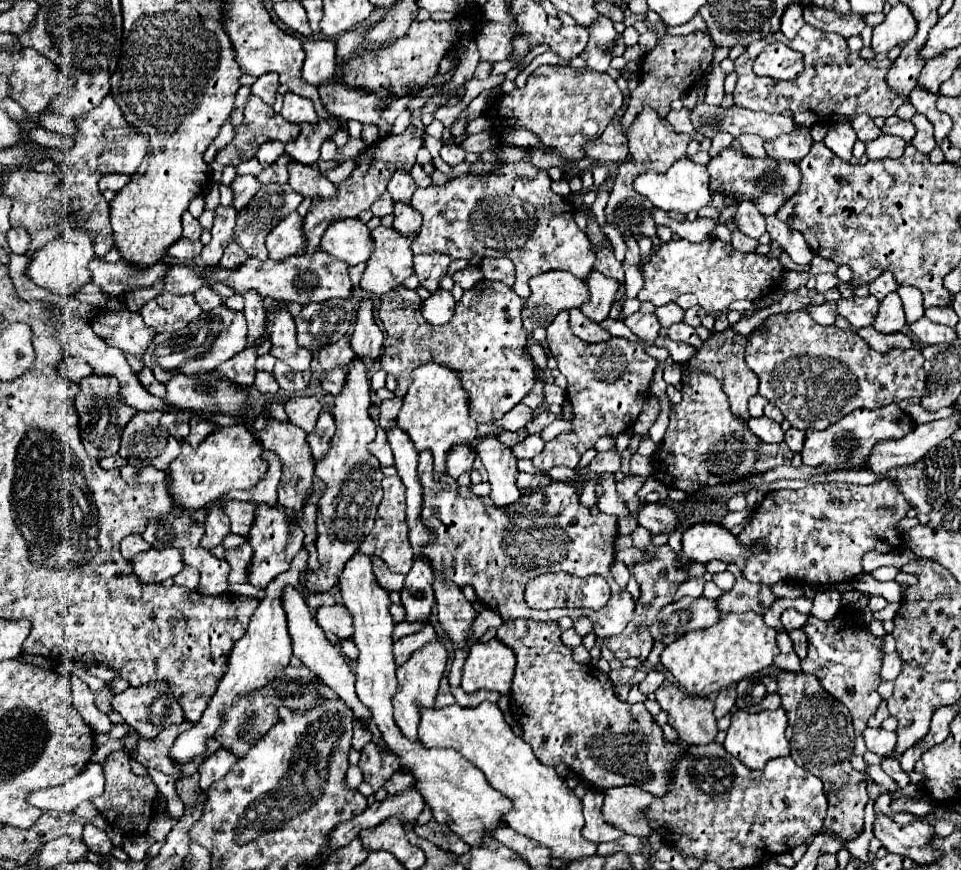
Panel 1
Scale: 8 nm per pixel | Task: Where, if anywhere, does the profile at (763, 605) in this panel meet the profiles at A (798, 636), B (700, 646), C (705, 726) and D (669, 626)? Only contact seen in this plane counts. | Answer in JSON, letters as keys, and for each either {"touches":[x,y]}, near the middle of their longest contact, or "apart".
{"A":"apart","B":{"touches":[743,612]},"C":"apart","D":{"touches":[717,609]}}

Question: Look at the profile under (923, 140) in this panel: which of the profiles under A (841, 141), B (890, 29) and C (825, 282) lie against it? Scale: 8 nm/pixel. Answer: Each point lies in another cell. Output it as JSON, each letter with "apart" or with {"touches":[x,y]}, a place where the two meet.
{"A":"apart","B":"apart","C":"apart"}

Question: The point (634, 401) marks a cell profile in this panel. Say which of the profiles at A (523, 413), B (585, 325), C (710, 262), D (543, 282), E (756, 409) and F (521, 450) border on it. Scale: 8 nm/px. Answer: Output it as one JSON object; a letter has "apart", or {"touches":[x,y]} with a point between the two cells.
{"A":"apart","B":{"touches":[579,337]},"C":"apart","D":{"touches":[555,317]},"E":"apart","F":{"touches":[540,452]}}

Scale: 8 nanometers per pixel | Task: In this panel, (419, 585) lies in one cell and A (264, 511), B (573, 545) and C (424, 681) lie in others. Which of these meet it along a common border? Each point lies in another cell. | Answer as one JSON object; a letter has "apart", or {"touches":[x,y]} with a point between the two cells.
{"A":"apart","B":{"touches":[431,565]},"C":"apart"}

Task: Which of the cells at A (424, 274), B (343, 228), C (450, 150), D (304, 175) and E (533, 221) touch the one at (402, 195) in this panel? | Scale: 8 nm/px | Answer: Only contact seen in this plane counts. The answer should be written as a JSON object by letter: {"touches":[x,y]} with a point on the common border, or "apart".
{"A":"apart","B":"apart","C":"apart","D":"apart","E":{"touches":[412,194]}}

